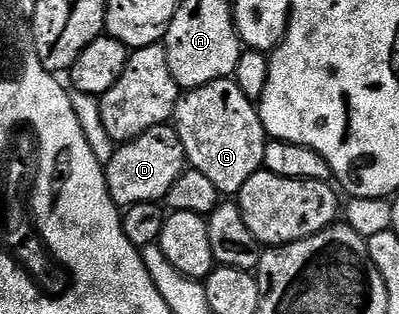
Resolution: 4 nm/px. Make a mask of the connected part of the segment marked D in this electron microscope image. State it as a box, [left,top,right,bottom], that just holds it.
[105,131,187,207]

